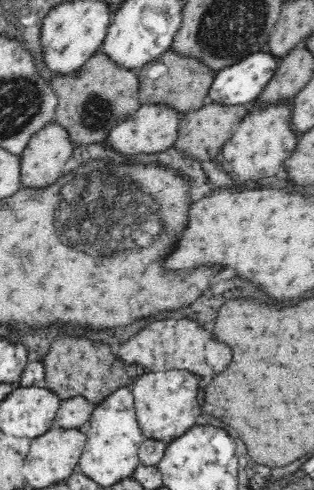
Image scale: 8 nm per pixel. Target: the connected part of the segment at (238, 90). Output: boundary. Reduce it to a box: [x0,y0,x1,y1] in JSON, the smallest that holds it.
[208,51,280,106]

